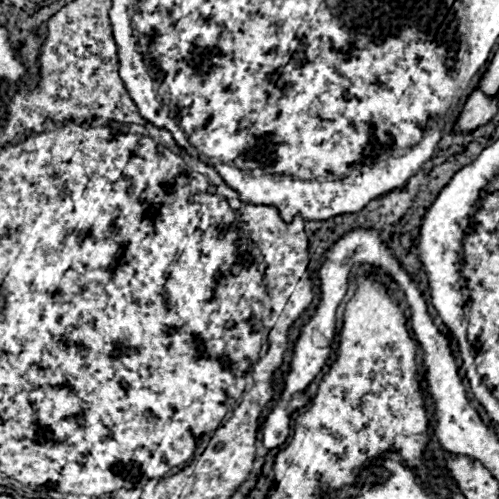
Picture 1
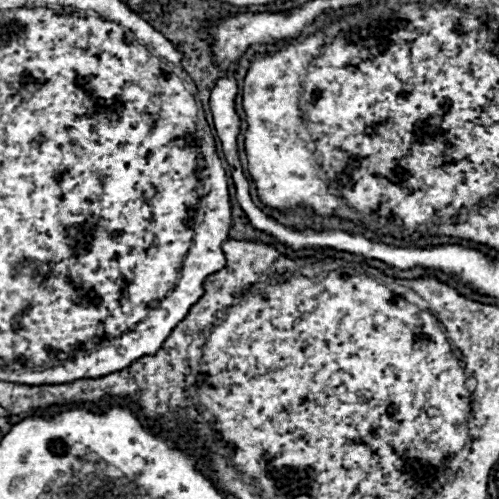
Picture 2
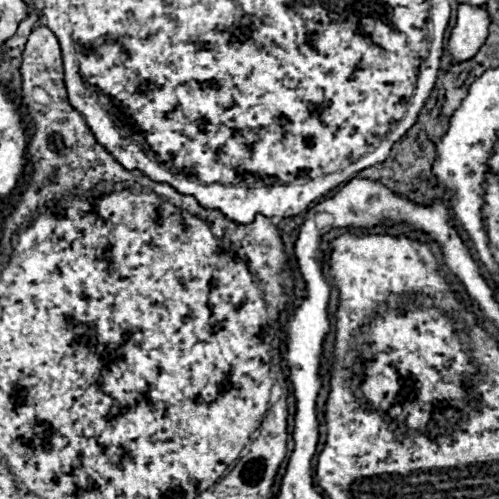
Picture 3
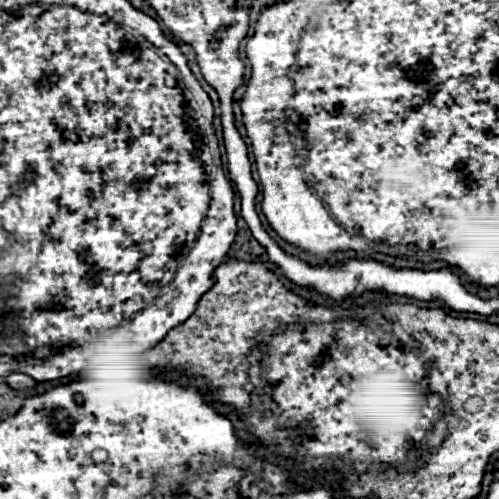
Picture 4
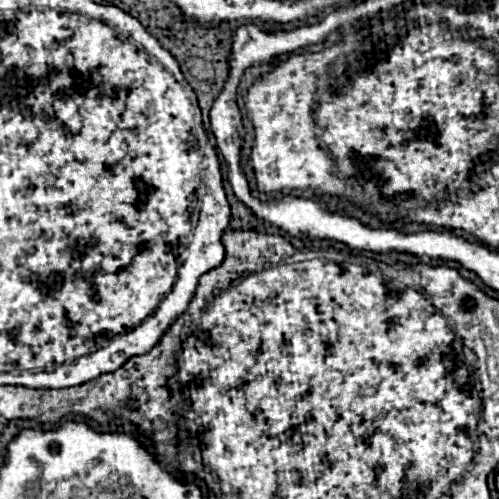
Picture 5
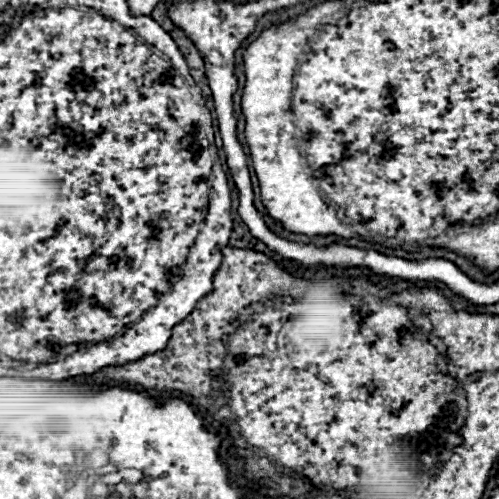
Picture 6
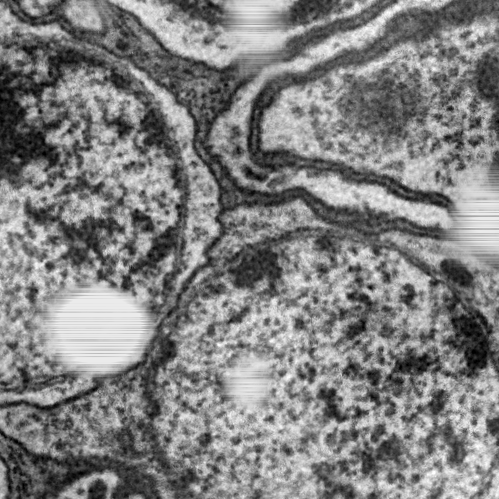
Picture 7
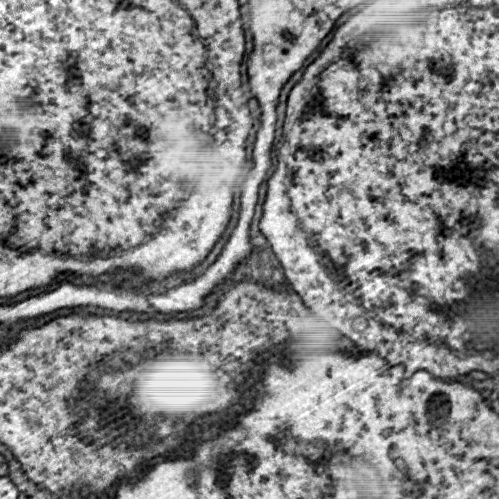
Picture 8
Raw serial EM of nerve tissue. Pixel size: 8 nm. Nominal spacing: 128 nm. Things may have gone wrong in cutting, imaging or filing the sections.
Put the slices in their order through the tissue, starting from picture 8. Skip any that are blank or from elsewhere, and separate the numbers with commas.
8, 4, 6, 2, 5, 3, 7, 1

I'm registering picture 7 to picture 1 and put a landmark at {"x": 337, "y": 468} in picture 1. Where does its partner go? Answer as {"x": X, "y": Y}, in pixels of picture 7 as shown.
{"x": 461, "y": 146}

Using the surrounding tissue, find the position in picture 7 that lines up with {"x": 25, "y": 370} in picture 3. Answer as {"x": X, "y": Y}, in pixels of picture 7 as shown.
{"x": 332, "y": 491}

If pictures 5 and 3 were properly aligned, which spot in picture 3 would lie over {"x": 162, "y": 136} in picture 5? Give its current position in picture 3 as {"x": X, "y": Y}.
{"x": 338, "y": 137}

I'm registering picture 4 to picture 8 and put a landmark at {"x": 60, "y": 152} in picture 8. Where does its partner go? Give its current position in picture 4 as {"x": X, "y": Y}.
{"x": 438, "y": 152}

